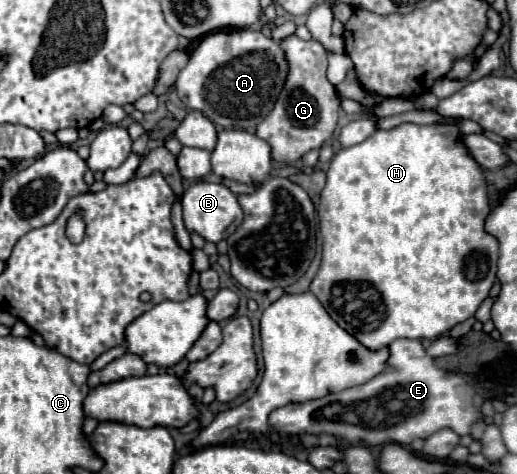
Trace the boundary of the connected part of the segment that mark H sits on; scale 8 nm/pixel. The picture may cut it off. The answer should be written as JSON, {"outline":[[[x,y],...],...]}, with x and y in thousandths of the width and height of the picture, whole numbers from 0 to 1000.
{"outline":[[[776,259],[752,276],[733,272],[710,297],[691,302],[683,310],[660,314],[636,348],[632,386],[621,403],[617,424],[617,466],[625,492],[625,534],[621,559],[602,593],[602,618],[621,635],[632,660],[679,707],[687,707],[702,728],[714,736],[741,736],[756,728],[764,715],[845,715],[861,707],[884,681],[915,669],[926,639],[946,622],[957,589],[961,589],[961,546],[965,546],[965,513],[961,504],[938,487],[938,462],[950,445],[942,382],[934,373],[930,348],[911,331],[907,314],[896,302],[896,281],[880,264],[841,259],[841,264],[803,264],[803,259]]]}

